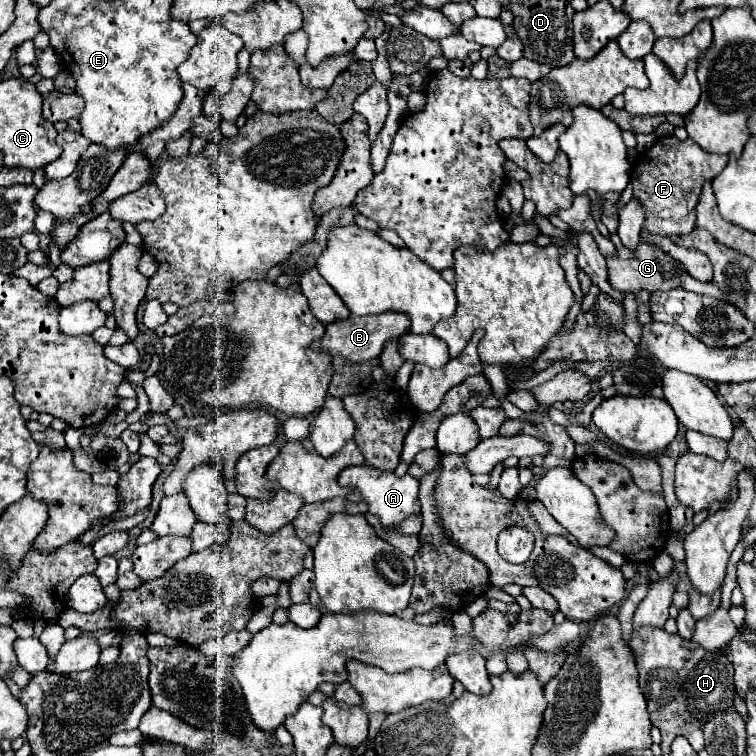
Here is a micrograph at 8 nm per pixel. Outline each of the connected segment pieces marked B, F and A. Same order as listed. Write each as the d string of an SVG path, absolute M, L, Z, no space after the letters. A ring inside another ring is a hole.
M387 311L387 315L365 315L365 317L349 315L345 321L335 321L331 325L327 325L323 339L319 339L313 347L327 351L333 357L339 355L339 357L349 357L349 361L363 363L363 361L379 357L385 341L405 335L407 331L409 331L407 315L395 315L395 311Z
M673 135L661 137L633 167L633 197L647 203L647 231L659 235L687 235L695 227L697 195L705 179L719 175L725 165L727 155L707 153L693 139L679 141Z
M359 465L359 467L345 467L339 473L339 485L355 487L361 491L363 499L369 503L369 513L377 515L383 527L397 527L409 515L419 513L419 481L405 473L403 477L395 475L393 471L375 471L375 467Z

